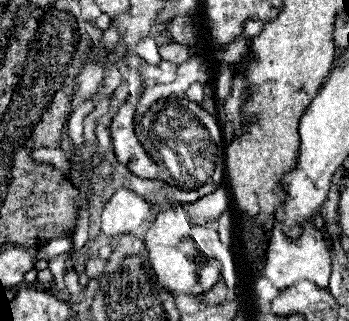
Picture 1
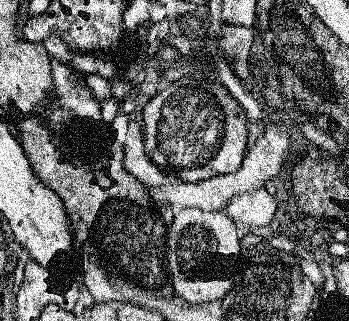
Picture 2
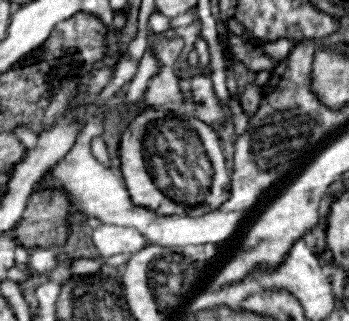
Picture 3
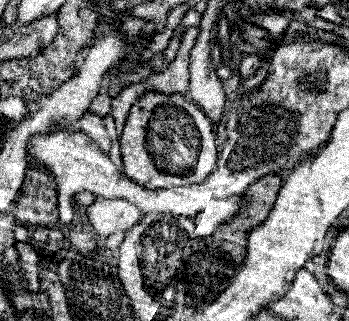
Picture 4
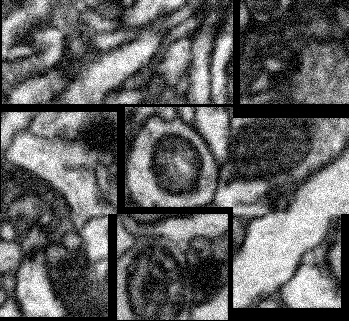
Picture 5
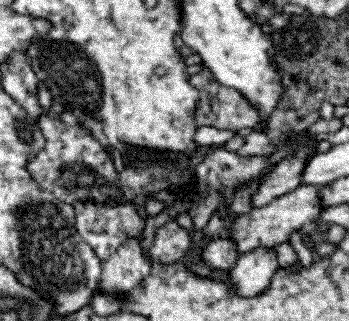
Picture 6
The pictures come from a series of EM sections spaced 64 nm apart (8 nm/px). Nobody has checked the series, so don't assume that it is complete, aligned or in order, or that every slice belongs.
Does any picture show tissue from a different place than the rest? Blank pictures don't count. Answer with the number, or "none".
6

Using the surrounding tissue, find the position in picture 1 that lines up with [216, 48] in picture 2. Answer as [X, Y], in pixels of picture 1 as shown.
[145, 78]

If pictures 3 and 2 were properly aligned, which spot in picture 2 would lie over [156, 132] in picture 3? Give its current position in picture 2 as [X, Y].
[205, 109]

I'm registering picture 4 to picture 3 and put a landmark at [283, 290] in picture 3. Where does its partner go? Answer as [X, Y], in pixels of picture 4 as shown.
[282, 310]

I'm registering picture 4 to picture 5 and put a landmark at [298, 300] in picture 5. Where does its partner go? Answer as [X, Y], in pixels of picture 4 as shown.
[296, 314]

